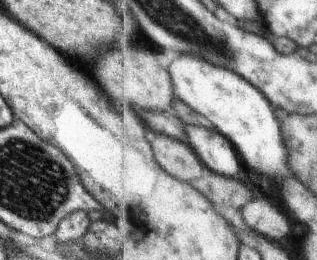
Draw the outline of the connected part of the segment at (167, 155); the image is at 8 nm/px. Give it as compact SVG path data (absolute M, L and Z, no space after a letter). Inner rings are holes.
M149 129L149 141L154 146L159 165L163 165L167 173L190 184L191 181L203 177L205 165L186 141L151 129Z

